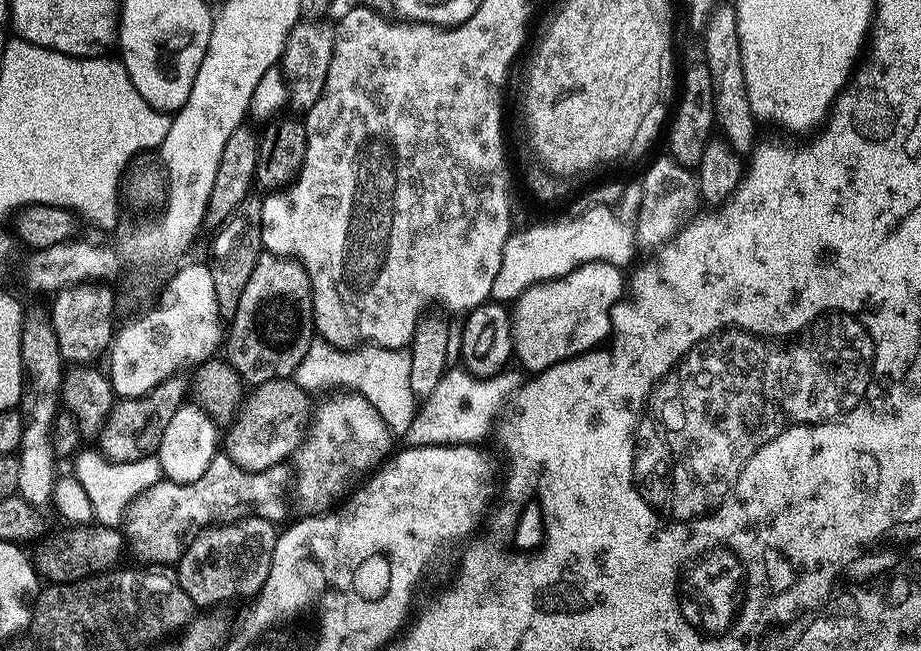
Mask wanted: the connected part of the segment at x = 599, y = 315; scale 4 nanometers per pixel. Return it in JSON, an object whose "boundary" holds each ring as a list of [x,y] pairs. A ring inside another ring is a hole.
{"boundary":[[[601,260],[593,264],[584,264],[581,268],[574,269],[573,272],[567,272],[564,276],[545,279],[543,282],[533,282],[516,297],[510,308],[512,318],[512,351],[515,359],[521,360],[526,367],[529,368],[529,373],[535,374],[543,372],[545,368],[549,368],[552,364],[557,364],[562,360],[568,359],[570,356],[578,356],[581,352],[588,352],[595,349],[597,346],[603,345],[609,339],[612,330],[612,307],[622,299],[626,292],[626,276],[623,276],[621,269],[615,264],[604,264]]]}

